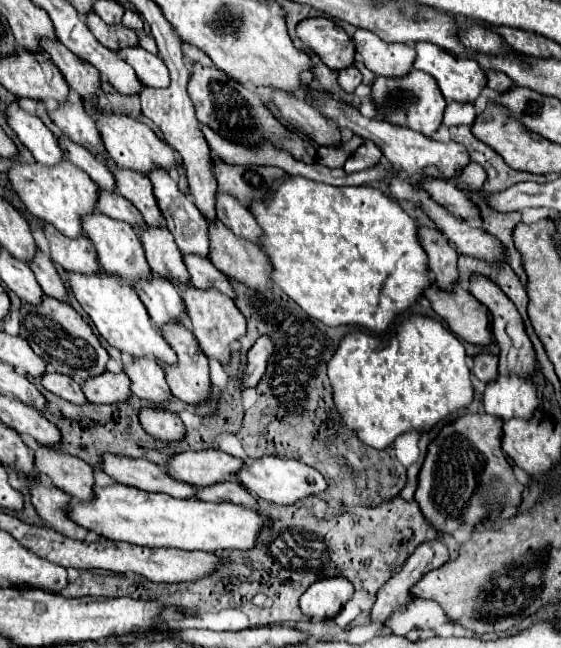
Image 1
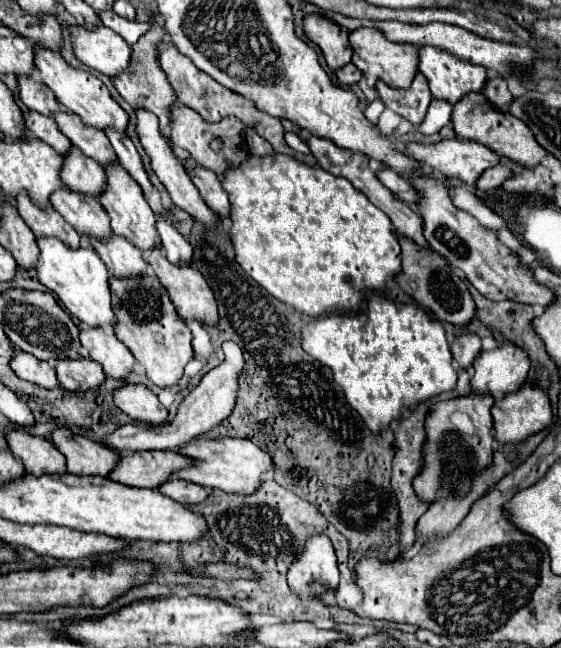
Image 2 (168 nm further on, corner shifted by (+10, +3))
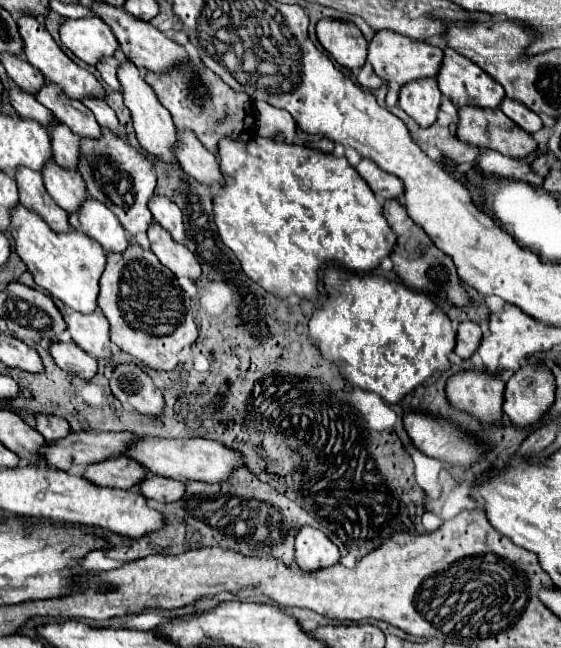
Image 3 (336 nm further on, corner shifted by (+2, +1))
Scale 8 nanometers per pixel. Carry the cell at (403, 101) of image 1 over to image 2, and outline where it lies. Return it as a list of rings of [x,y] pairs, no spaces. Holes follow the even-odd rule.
[[[417,72],[409,88],[389,88],[385,82],[377,82],[375,90],[387,108],[401,114],[415,126],[423,122],[429,108],[429,86],[425,76]]]

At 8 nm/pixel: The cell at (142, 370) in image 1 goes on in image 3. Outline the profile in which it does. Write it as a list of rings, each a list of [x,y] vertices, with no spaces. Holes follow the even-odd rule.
[[[95,310],[91,314],[69,312],[63,316],[71,340],[81,346],[93,358],[111,358],[109,324],[103,312]]]

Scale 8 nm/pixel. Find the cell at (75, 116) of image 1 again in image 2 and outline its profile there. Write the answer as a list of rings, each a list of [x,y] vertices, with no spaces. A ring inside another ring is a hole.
[[[39,76],[19,78],[19,98],[29,110],[35,110],[45,116],[53,116],[55,112],[61,112],[63,108],[57,102],[55,94],[39,80]]]

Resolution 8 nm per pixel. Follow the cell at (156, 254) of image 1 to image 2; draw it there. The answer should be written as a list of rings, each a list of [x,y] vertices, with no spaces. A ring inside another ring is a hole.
[[[119,164],[105,168],[105,172],[107,172],[107,178],[109,178],[109,190],[105,190],[105,194],[99,198],[99,202],[111,218],[113,232],[127,238],[139,250],[155,250],[155,246],[161,248],[161,238],[159,238],[157,228],[155,228],[157,216],[153,214],[153,210],[145,202],[137,182],[133,182],[133,178],[129,178],[129,174],[125,174],[125,168],[119,166]]]

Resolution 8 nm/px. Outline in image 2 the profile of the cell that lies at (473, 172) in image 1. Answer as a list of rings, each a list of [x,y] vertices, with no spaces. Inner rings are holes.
[[[495,166],[495,168],[489,168],[489,170],[485,170],[477,180],[477,190],[481,190],[481,192],[487,192],[487,190],[493,190],[493,188],[497,188],[505,178],[509,178],[509,170],[505,168],[505,166]]]

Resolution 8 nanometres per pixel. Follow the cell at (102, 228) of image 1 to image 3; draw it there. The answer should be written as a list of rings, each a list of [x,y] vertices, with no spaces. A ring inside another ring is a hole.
[[[49,160],[49,164],[45,164],[41,174],[47,192],[65,212],[75,212],[77,208],[81,208],[83,200],[87,198],[87,190],[77,170],[61,168],[53,160]]]

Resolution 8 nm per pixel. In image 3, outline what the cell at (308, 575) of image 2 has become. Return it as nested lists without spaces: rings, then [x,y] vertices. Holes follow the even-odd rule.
[[[303,526],[295,536],[297,566],[305,570],[317,570],[339,562],[339,548],[317,528]]]

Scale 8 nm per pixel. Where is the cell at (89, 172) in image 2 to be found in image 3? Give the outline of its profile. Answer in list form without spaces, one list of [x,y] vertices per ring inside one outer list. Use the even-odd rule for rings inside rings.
[[[57,122],[49,128],[49,138],[51,138],[51,152],[53,160],[61,168],[77,168],[79,160],[79,136],[73,134],[65,124]]]

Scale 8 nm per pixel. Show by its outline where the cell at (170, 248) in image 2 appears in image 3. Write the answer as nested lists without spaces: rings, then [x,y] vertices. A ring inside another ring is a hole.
[[[153,194],[153,198],[149,200],[149,210],[153,214],[153,220],[157,220],[157,224],[161,224],[177,242],[183,240],[183,216],[175,202],[171,202],[167,196]]]

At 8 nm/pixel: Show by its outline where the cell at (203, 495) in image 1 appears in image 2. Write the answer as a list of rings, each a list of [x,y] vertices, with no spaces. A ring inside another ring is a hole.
[[[169,480],[165,482],[161,488],[159,488],[161,494],[181,502],[181,504],[199,504],[199,502],[205,502],[207,496],[209,496],[209,488],[205,486],[199,486],[199,484],[193,484],[193,482],[185,482],[185,480]]]

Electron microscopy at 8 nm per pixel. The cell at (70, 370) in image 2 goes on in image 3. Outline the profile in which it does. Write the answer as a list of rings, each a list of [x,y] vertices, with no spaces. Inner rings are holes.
[[[51,342],[49,354],[61,370],[73,372],[79,378],[93,378],[97,372],[97,360],[93,360],[73,342]]]

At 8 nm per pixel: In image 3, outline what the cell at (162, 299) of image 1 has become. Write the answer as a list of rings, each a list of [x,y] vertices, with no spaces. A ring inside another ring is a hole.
[[[91,196],[85,198],[83,206],[77,212],[69,214],[69,224],[87,236],[93,236],[105,252],[125,252],[129,246],[129,240],[117,216],[103,202],[93,200]]]

